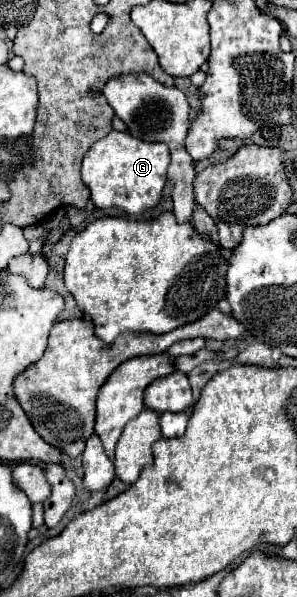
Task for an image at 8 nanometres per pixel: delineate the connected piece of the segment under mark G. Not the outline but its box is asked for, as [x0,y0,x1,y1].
[82,131,170,215]

